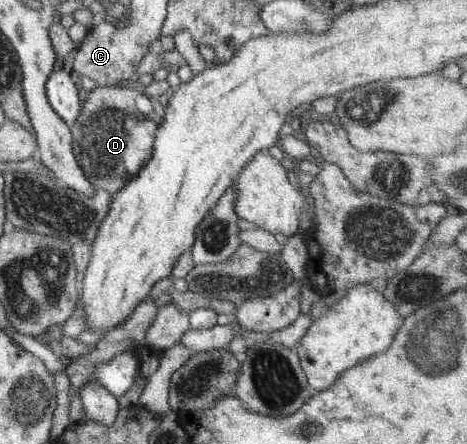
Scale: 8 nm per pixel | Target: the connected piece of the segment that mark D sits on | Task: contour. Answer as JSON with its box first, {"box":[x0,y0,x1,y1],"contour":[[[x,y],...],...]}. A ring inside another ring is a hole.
{"box":[70,85,164,193],"contour":[[[115,85],[97,86],[86,92],[84,107],[70,131],[76,161],[93,188],[116,193],[145,168],[164,115],[158,99],[141,90]]]}

